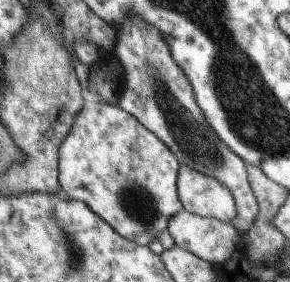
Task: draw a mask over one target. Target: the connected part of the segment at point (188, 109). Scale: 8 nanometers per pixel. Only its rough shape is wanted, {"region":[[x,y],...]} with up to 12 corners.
{"region":[[116,29],[118,106],[180,164],[217,178],[244,237],[258,215],[245,162],[205,121],[160,33]]}

